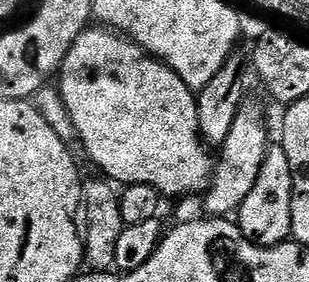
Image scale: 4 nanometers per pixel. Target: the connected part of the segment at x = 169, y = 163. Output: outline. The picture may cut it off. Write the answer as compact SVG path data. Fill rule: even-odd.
M89 26L84 29L83 34L78 37L72 49L66 54L64 65L61 66L58 73L58 81L59 80L60 96L64 99L64 108L68 111L68 116L72 119L72 124L76 127L76 132L80 135L80 140L84 143L84 148L88 151L89 158L105 172L101 173L103 173L109 181L115 182L120 186L127 186L129 184L154 186L154 190L158 190L161 197L164 198L168 198L168 196L184 196L187 192L197 192L197 194L200 194L207 189L214 175L214 160L213 157L208 157L208 155L210 155L209 149L200 138L198 110L196 109L197 93L188 88L186 82L182 82L182 78L178 78L178 74L174 74L172 68L167 68L162 61L149 56L147 51L133 42L131 38L125 38L111 28Z

